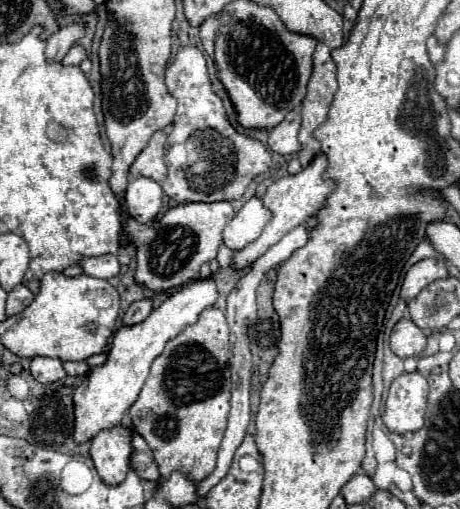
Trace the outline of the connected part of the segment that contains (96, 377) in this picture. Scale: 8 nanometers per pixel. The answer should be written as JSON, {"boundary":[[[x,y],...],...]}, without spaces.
{"boundary":[[[215,279],[207,281],[195,281],[185,287],[181,287],[177,293],[173,293],[169,299],[165,299],[157,309],[151,311],[151,315],[133,327],[121,327],[115,333],[111,351],[107,355],[107,361],[99,367],[93,367],[89,375],[85,377],[84,383],[79,385],[73,394],[74,415],[75,415],[75,441],[83,443],[95,433],[103,429],[111,429],[115,425],[121,425],[125,419],[125,413],[137,399],[153,359],[165,349],[165,343],[179,335],[183,327],[197,321],[199,313],[205,307],[215,305],[219,293]]]}

